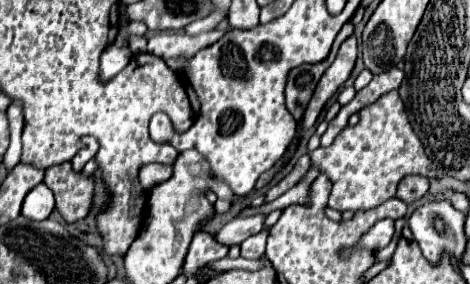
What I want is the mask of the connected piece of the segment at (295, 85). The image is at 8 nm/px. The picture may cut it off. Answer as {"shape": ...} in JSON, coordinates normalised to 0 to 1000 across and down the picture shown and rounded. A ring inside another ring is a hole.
{"shape":[[[738,77],[728,95],[723,127],[711,141],[702,197],[694,211],[685,211],[681,225],[643,225],[643,232],[621,239],[621,254],[613,254],[613,296],[609,296],[604,338],[609,338],[609,380],[630,415],[630,430],[643,415],[643,394],[647,394],[647,380],[651,380],[651,366],[655,366],[655,352],[660,352],[677,282],[681,282],[681,268],[706,225],[706,211],[711,211],[711,197],[719,183],[723,148],[747,127],[753,102],[755,92],[747,77]]]}

